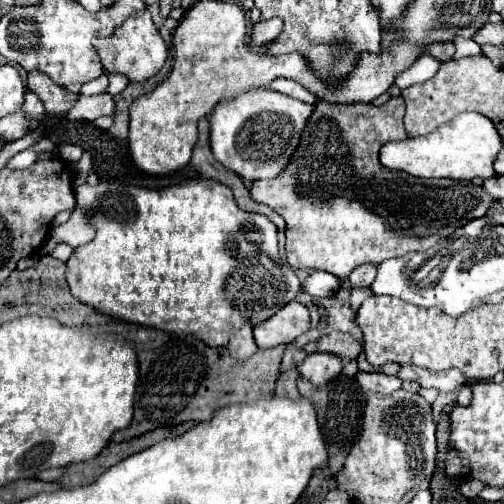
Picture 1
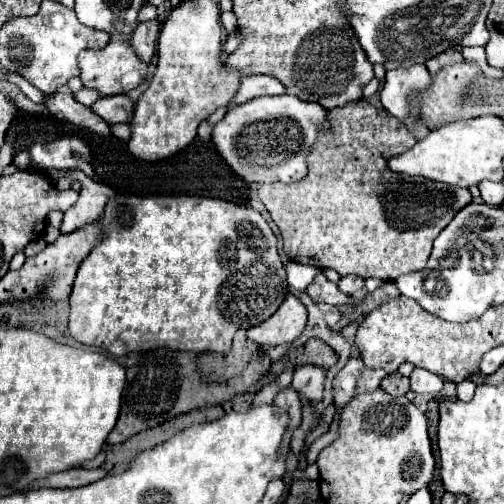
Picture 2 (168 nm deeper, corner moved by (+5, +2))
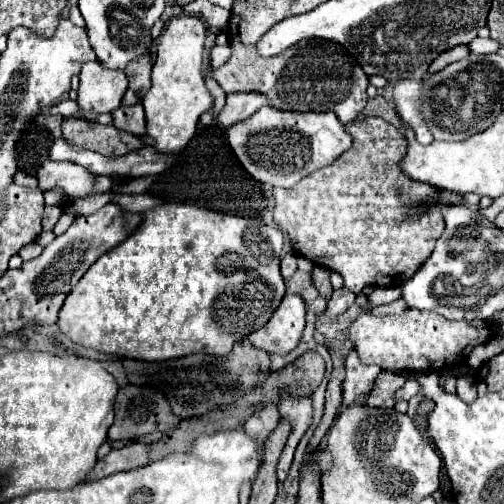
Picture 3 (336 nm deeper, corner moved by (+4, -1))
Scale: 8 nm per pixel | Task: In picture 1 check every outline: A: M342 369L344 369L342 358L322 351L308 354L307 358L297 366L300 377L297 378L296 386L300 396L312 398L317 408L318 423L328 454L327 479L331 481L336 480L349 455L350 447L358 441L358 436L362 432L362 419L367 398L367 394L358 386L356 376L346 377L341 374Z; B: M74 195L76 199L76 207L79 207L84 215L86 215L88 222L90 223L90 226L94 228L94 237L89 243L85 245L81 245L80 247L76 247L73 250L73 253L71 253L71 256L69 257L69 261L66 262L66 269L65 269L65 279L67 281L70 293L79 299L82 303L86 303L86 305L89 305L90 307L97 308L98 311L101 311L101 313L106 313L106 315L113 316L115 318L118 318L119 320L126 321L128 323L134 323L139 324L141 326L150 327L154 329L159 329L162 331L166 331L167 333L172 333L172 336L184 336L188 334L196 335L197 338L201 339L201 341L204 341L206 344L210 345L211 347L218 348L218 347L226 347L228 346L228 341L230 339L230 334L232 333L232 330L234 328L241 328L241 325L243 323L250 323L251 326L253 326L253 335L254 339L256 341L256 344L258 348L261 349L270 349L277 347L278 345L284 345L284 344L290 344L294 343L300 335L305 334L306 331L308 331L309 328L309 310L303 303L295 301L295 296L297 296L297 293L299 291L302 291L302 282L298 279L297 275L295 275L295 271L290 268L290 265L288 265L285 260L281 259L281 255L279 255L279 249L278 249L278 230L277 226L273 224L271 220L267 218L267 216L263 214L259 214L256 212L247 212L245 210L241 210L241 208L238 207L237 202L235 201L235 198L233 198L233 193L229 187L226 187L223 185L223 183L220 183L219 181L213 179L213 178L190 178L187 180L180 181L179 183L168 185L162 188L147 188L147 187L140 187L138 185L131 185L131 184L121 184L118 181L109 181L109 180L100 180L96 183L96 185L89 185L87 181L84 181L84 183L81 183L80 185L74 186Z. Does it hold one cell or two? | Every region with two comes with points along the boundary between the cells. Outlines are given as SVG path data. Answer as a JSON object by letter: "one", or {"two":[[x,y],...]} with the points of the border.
{"A":{"two":[[340,374],[322,386],[314,385],[304,376],[300,376]]},"B":{"two":[[294,300],[290,300],[272,315],[253,326]]}}

